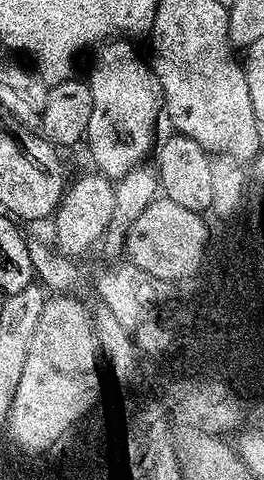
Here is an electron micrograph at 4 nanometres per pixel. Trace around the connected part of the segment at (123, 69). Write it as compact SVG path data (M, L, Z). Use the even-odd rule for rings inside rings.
M114 38L109 42L103 43L101 47L97 49L98 52L94 56L94 65L90 68L90 76L88 75L88 83L90 85L90 89L92 90L92 118L88 118L88 130L86 131L86 135L84 137L84 144L87 144L90 147L90 156L94 159L93 167L97 169L99 173L103 176L108 176L111 178L117 178L123 176L124 174L128 174L128 170L132 170L137 164L143 163L147 159L146 156L151 155L152 149L155 147L156 139L154 140L154 127L158 124L158 116L160 120L160 113L163 111L164 105L162 103L162 87L160 86L160 82L155 78L153 70L150 69L149 63L145 59L142 60L138 57L138 52L133 48L130 44L131 41L126 38Z

